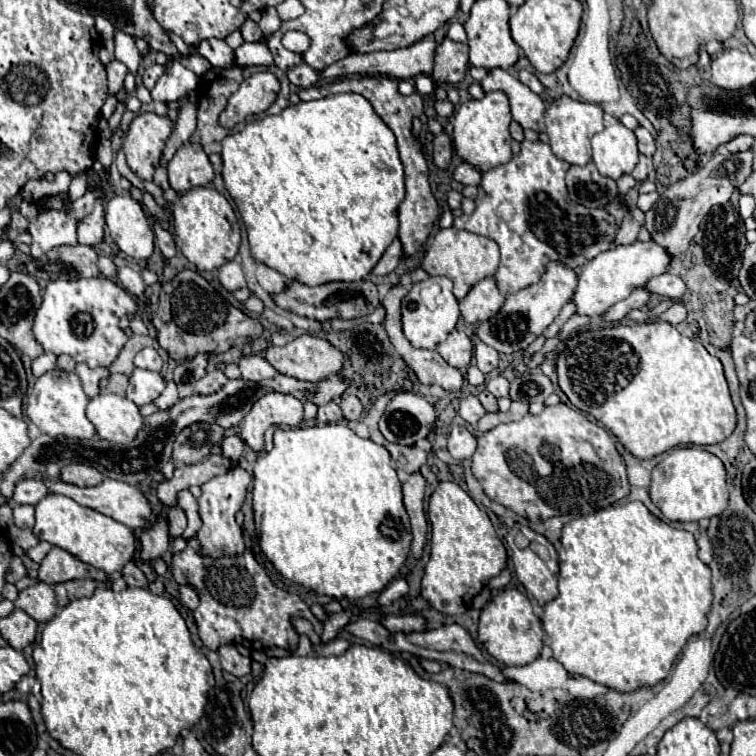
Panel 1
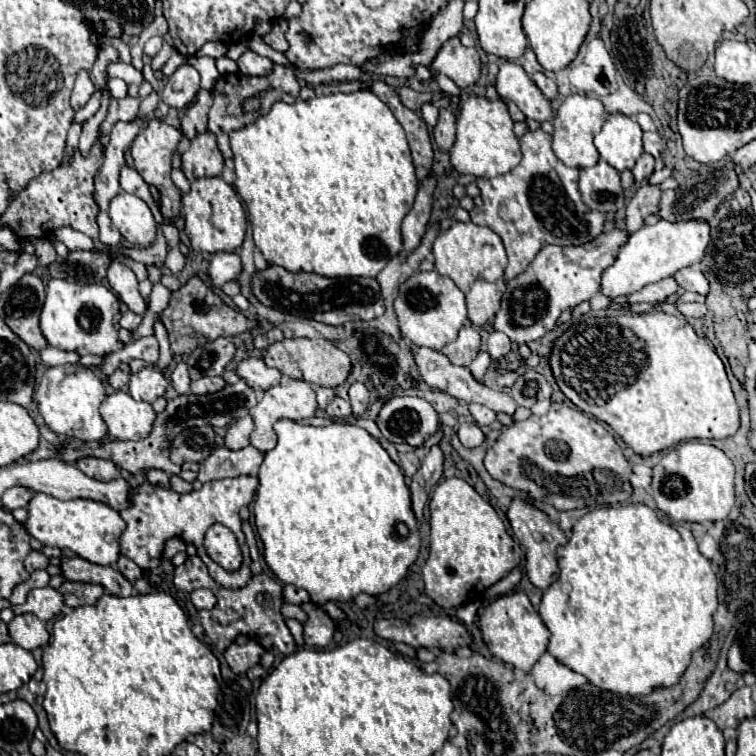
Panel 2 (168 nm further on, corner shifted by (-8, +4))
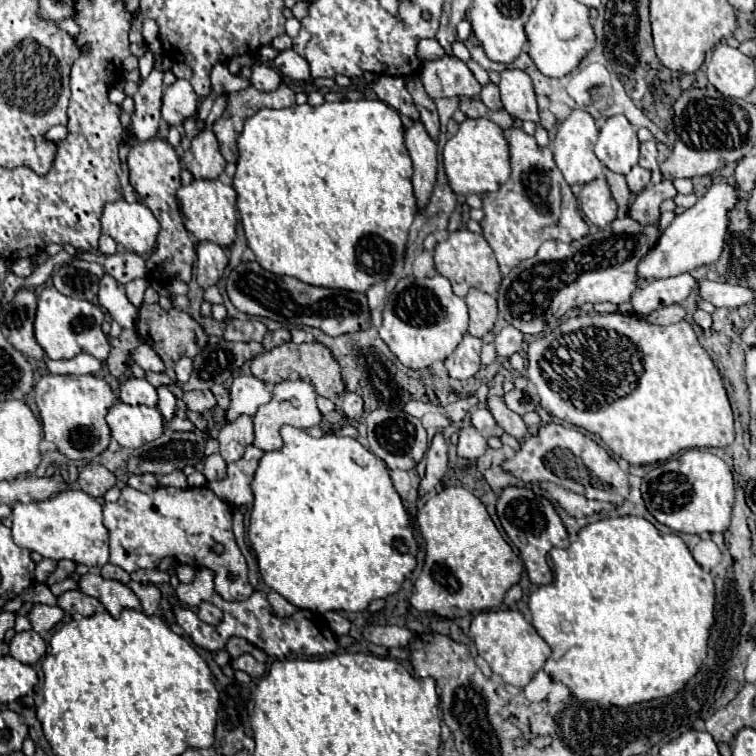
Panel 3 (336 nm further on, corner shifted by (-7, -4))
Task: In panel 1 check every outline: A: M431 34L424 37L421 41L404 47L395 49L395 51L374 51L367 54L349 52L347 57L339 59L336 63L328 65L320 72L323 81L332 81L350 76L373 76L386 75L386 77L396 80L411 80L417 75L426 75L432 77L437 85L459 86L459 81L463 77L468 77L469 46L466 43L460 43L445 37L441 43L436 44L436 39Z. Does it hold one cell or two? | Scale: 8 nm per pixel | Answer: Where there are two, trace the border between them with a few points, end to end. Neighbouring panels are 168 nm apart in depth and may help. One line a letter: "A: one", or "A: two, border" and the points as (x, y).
A: two, border (436, 44), (433, 53), (431, 76)

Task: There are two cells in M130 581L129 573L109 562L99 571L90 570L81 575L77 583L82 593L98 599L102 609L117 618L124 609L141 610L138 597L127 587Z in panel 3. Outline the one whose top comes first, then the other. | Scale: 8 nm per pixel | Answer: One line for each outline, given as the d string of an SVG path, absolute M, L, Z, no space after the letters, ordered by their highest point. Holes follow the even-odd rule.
M106 563L102 569L100 569L100 575L106 579L114 579L116 581L120 581L120 583L124 583L124 585L130 584L131 578L130 574L126 573L124 569L121 567L117 567L116 565L112 565L112 563Z
M97 570L81 575L77 582L79 590L100 601L102 609L117 618L124 609L141 610L140 601L124 583L114 579L106 579Z

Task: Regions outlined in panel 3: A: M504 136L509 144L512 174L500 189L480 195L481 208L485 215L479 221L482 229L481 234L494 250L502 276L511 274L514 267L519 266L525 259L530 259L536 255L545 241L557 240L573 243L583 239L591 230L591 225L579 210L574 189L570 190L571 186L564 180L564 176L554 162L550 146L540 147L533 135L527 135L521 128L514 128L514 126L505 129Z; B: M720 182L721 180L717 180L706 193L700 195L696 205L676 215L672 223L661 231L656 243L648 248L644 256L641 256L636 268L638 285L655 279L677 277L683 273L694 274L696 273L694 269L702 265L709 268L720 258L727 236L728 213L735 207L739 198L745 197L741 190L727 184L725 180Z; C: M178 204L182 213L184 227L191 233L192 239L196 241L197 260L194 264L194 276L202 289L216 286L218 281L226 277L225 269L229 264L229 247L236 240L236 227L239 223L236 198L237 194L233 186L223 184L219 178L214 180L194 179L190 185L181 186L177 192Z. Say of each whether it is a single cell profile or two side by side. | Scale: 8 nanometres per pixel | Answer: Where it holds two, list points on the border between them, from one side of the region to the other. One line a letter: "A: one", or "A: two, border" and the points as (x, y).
A: one
B: one
C: two, border (196, 243), (204, 241), (215, 242), (227, 251)

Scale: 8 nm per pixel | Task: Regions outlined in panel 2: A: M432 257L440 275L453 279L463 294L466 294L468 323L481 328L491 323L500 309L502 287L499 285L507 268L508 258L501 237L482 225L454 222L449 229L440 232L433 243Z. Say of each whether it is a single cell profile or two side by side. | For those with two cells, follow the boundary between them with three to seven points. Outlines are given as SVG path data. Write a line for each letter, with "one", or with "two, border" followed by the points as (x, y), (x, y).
A: two, border (498, 283), (495, 281), (490, 282), (484, 278), (477, 278), (470, 285), (467, 293)

